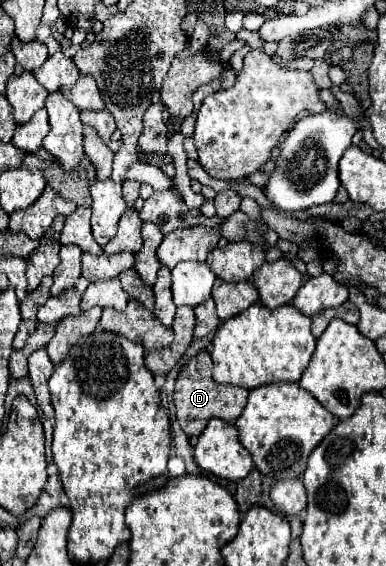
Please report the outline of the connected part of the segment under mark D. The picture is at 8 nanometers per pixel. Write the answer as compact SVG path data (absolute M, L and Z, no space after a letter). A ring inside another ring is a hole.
M202 351L196 357L192 357L190 363L186 367L182 367L182 371L180 371L178 379L176 379L176 391L174 391L176 417L178 417L178 423L180 423L182 431L192 439L198 437L204 431L206 423L212 417L234 423L244 411L246 399L248 399L246 389L232 387L232 385L218 385L212 379L212 359L210 359L208 351Z

